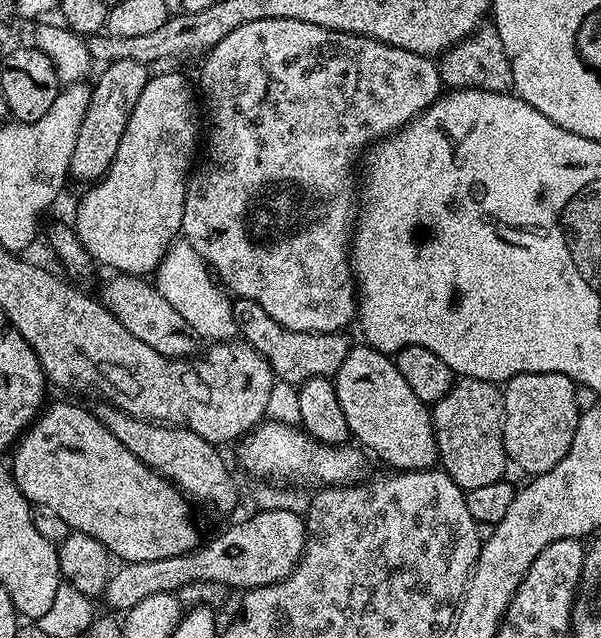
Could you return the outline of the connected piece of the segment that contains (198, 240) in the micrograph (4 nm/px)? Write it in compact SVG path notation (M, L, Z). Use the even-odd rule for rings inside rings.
M284 17L257 19L229 31L221 43L206 51L202 60L203 70L199 73L197 89L205 106L206 120L207 117L211 120L211 126L205 129L207 150L204 153L202 150L201 160L187 182L182 236L235 297L253 299L264 311L273 315L281 327L306 333L337 333L346 330L346 325L350 321L352 324L357 317L357 286L355 274L351 271L349 252L349 238L357 220L357 197L351 194L351 168L355 165L355 153L362 154L369 143L398 133L407 122L425 112L441 96L444 83L439 77L438 64L431 57L422 57L420 53L386 45L372 37L333 31L329 27L317 27L317 23Z

